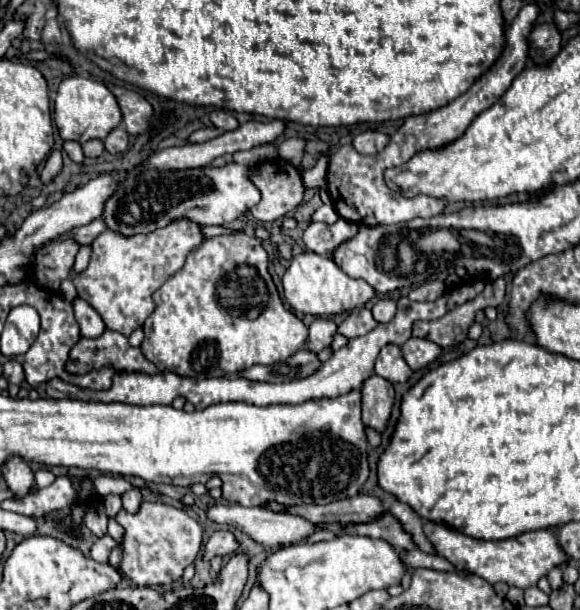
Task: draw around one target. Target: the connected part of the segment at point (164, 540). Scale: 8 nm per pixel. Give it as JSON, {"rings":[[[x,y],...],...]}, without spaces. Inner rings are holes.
{"rings":[[[143,502],[139,514],[127,514],[121,510],[115,518],[123,528],[123,564],[121,572],[135,586],[165,586],[181,580],[185,566],[193,564],[203,540],[203,528],[185,510],[161,504]]]}

